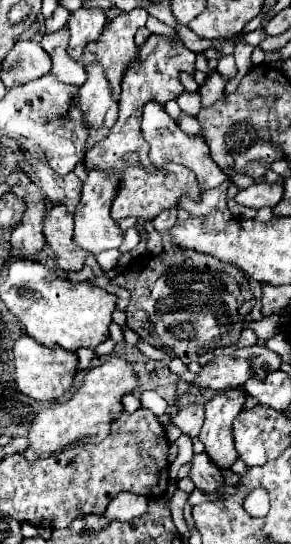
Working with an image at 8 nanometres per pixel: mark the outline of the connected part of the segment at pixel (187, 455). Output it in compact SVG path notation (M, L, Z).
M180 435L180 439L176 441L176 445L178 445L178 459L170 465L170 481L174 481L178 469L180 469L184 463L190 463L192 457L194 457L194 451L192 451L192 439L190 439L188 435Z

